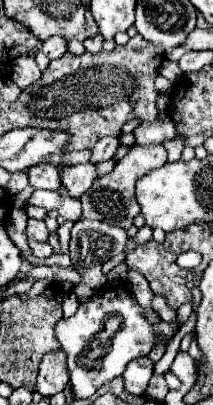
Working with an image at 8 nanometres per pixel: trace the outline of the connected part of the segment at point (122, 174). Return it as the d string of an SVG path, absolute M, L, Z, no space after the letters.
M133 144L129 148L129 152L115 164L115 168L93 182L93 186L81 196L81 204L83 204L83 218L89 220L101 220L119 228L131 228L133 226L133 218L139 214L139 204L135 202L135 182L145 176L149 170L159 168L167 162L167 152L163 148L163 144Z

